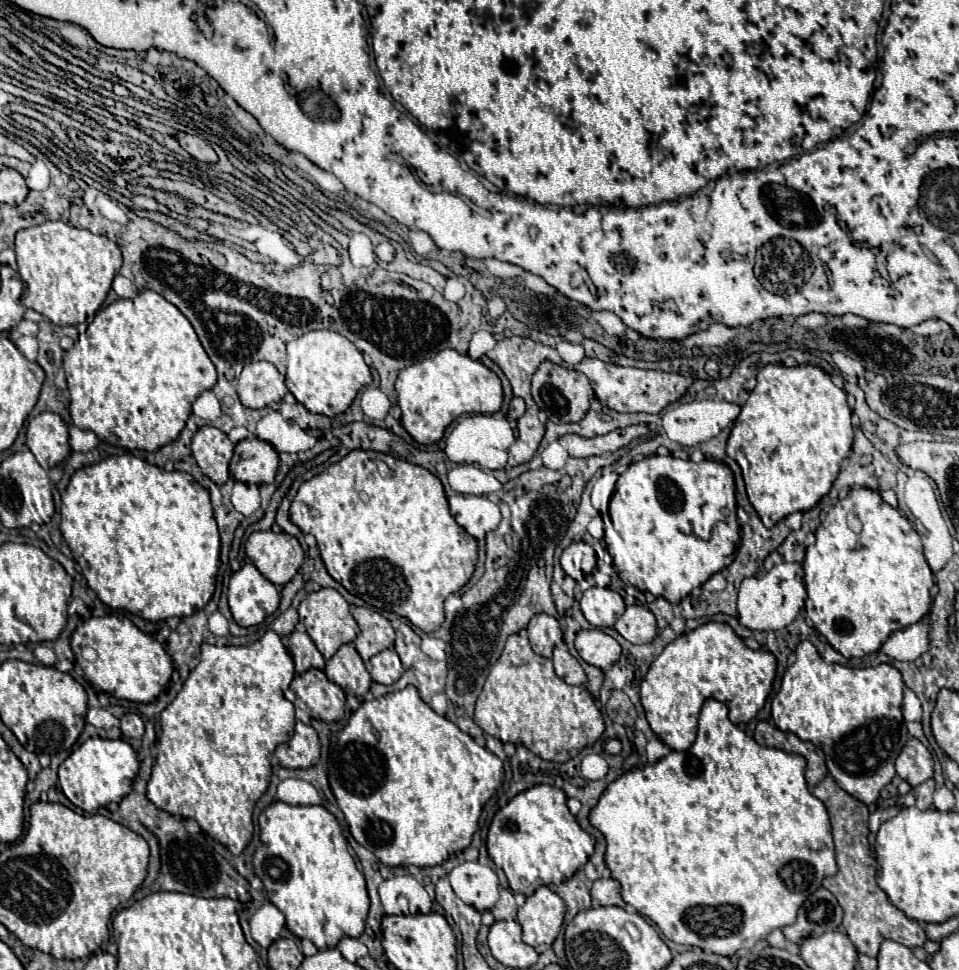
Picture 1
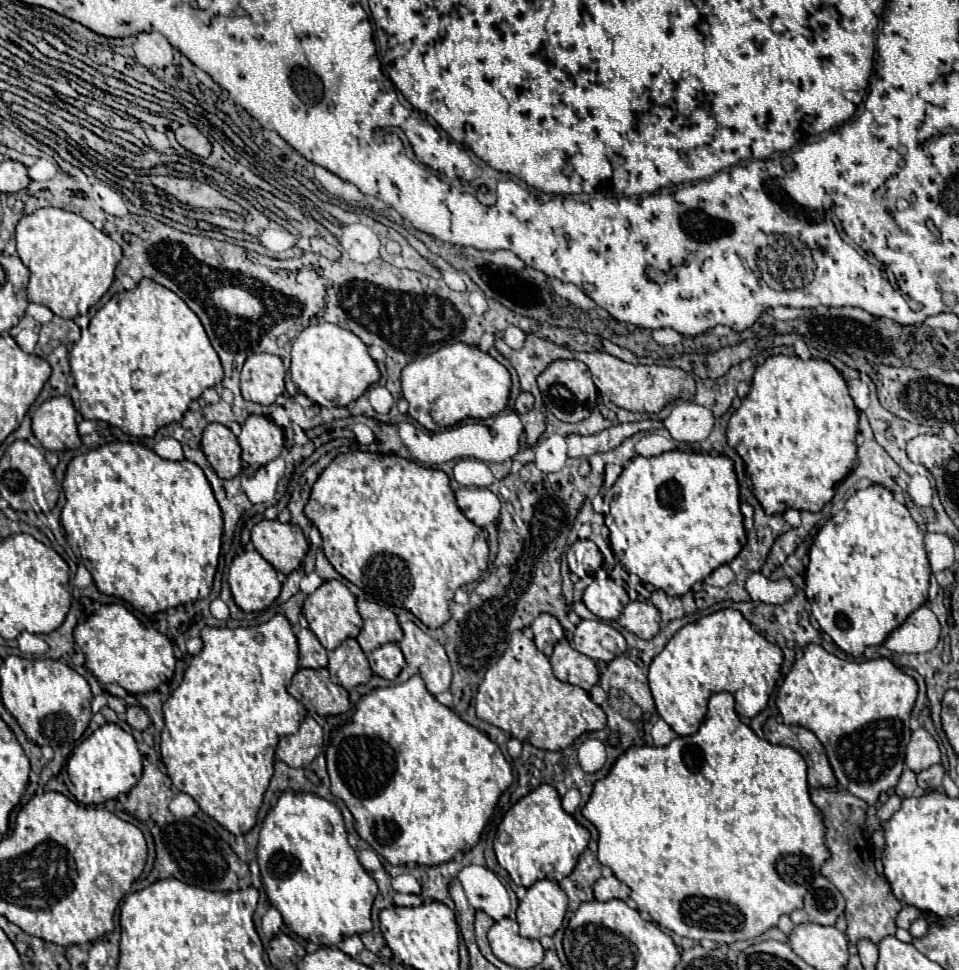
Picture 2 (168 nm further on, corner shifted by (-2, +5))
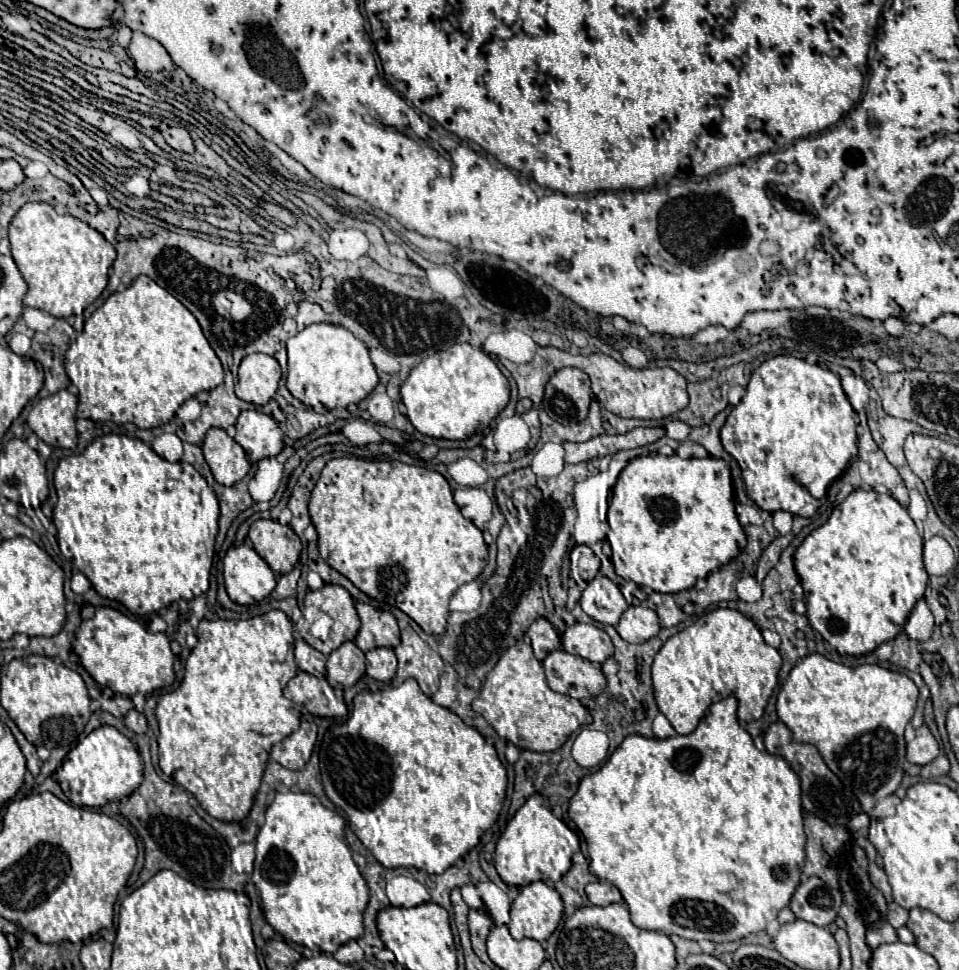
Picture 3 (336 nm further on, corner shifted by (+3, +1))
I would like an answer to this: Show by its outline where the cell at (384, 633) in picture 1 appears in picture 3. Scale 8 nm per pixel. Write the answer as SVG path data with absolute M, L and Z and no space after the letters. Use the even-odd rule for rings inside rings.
M356 604L356 612L360 616L360 630L356 636L356 646L362 652L386 646L396 648L400 644L400 628L396 618L388 612L370 606L370 604Z

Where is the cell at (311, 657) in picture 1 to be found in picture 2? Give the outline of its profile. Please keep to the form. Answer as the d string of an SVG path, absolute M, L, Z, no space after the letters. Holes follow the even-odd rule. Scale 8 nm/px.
M301 628L297 632L297 640L299 640L299 662L303 668L327 666L327 650L319 644L317 636L309 628Z

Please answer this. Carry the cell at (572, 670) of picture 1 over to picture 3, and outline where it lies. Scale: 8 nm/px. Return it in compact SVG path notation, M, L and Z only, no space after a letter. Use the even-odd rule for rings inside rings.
M562 648L548 654L548 658L544 660L544 672L548 686L554 692L568 694L576 700L596 698L606 686L606 680L598 666Z

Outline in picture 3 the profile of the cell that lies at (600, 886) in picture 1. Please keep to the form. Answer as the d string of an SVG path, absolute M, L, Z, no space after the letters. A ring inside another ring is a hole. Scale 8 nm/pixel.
M594 882L586 886L586 896L594 906L608 906L612 902L622 902L622 894L616 886L612 886L610 882Z

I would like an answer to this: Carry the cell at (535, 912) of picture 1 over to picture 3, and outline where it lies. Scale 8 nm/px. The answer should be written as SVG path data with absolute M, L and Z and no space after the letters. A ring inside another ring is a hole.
M546 882L524 886L510 908L510 934L516 940L546 940L562 918L562 898Z

